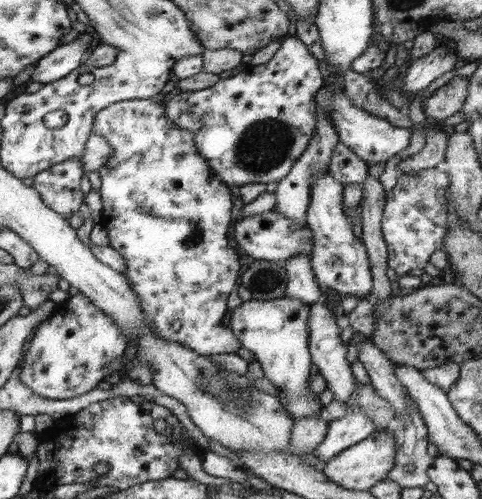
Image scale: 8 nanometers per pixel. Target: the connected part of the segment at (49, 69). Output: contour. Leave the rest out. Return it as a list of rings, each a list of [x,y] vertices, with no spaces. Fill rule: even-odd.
[[[92,31],[80,33],[75,40],[59,45],[50,54],[43,56],[31,72],[29,82],[39,82],[39,84],[49,84],[53,80],[61,80],[79,66],[82,66],[83,54],[95,40]]]

